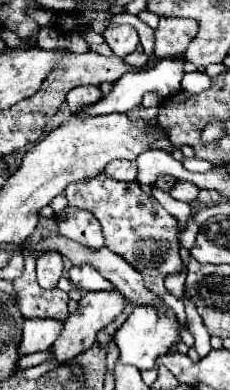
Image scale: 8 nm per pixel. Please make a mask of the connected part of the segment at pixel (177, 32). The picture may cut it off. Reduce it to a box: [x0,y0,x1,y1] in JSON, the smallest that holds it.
[155,17,199,57]

